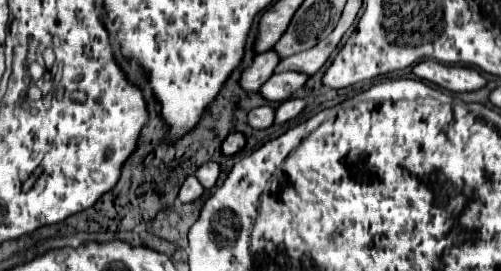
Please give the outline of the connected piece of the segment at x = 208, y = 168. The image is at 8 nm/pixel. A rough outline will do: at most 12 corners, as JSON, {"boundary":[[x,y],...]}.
{"boundary":[[205,162],[195,176],[209,190],[219,178],[219,164]]}

